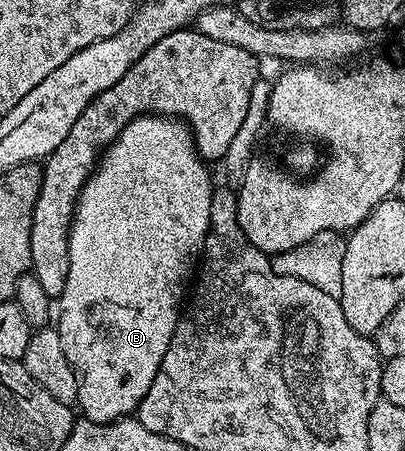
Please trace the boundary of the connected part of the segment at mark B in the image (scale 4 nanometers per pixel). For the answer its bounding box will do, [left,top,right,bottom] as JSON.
[56,115,215,425]

